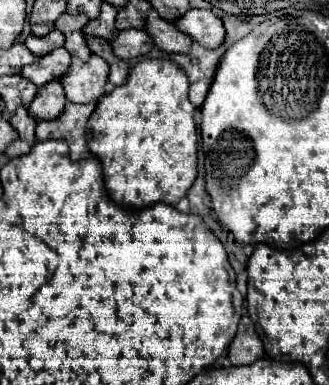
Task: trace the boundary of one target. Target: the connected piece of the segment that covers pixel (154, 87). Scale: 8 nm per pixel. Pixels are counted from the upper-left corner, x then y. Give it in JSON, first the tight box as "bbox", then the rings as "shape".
{"bbox":[89,59,197,207],"shape":[[[145,59],[145,61],[139,61],[131,71],[129,71],[129,77],[123,85],[115,87],[111,93],[103,95],[99,101],[97,101],[97,109],[93,111],[93,117],[89,119],[89,129],[91,129],[91,139],[89,139],[89,149],[91,153],[101,161],[103,165],[103,175],[105,175],[105,185],[107,185],[107,191],[109,195],[113,197],[113,201],[117,201],[119,205],[125,205],[125,207],[149,207],[153,203],[169,203],[169,205],[177,205],[177,201],[181,197],[187,195],[189,187],[193,185],[195,177],[197,177],[197,125],[195,125],[195,119],[193,119],[193,113],[195,113],[195,107],[191,105],[189,101],[189,81],[187,81],[187,75],[185,71],[171,59]]]}

